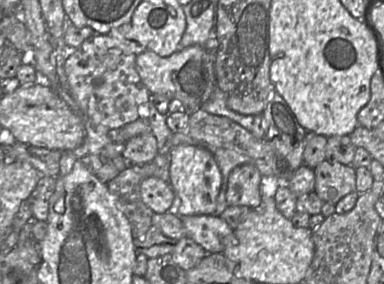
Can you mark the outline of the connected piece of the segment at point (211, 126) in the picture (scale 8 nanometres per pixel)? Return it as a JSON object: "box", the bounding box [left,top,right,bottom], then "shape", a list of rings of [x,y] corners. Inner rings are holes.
{"box":[171,109,277,216],"shape":[[[198,109],[189,114],[187,129],[182,133],[172,134],[172,136],[171,143],[174,146],[183,143],[182,145],[205,148],[215,158],[222,174],[222,186],[217,198],[216,209],[213,213],[215,216],[220,216],[228,206],[226,191],[229,176],[234,168],[243,164],[252,164],[258,169],[261,176],[277,176],[276,155],[271,142],[255,138],[251,131],[226,117],[212,115],[202,109]]]}

